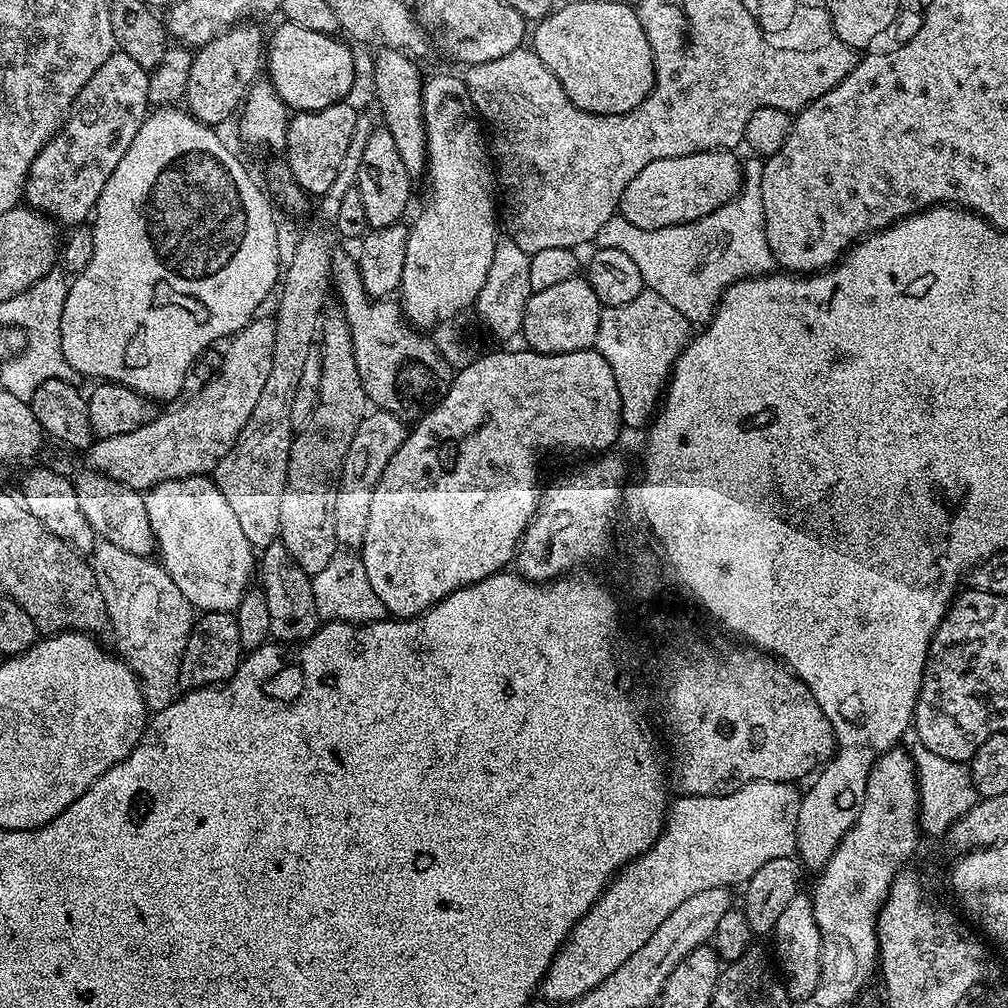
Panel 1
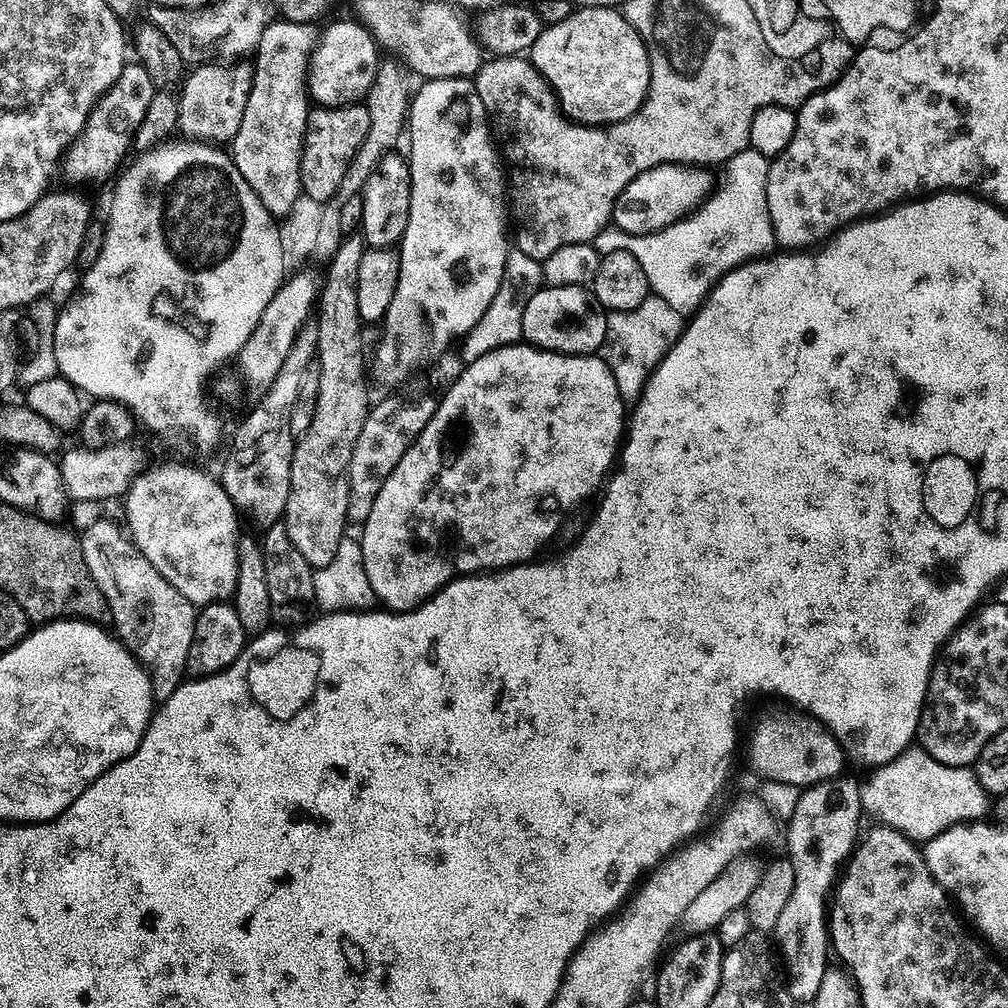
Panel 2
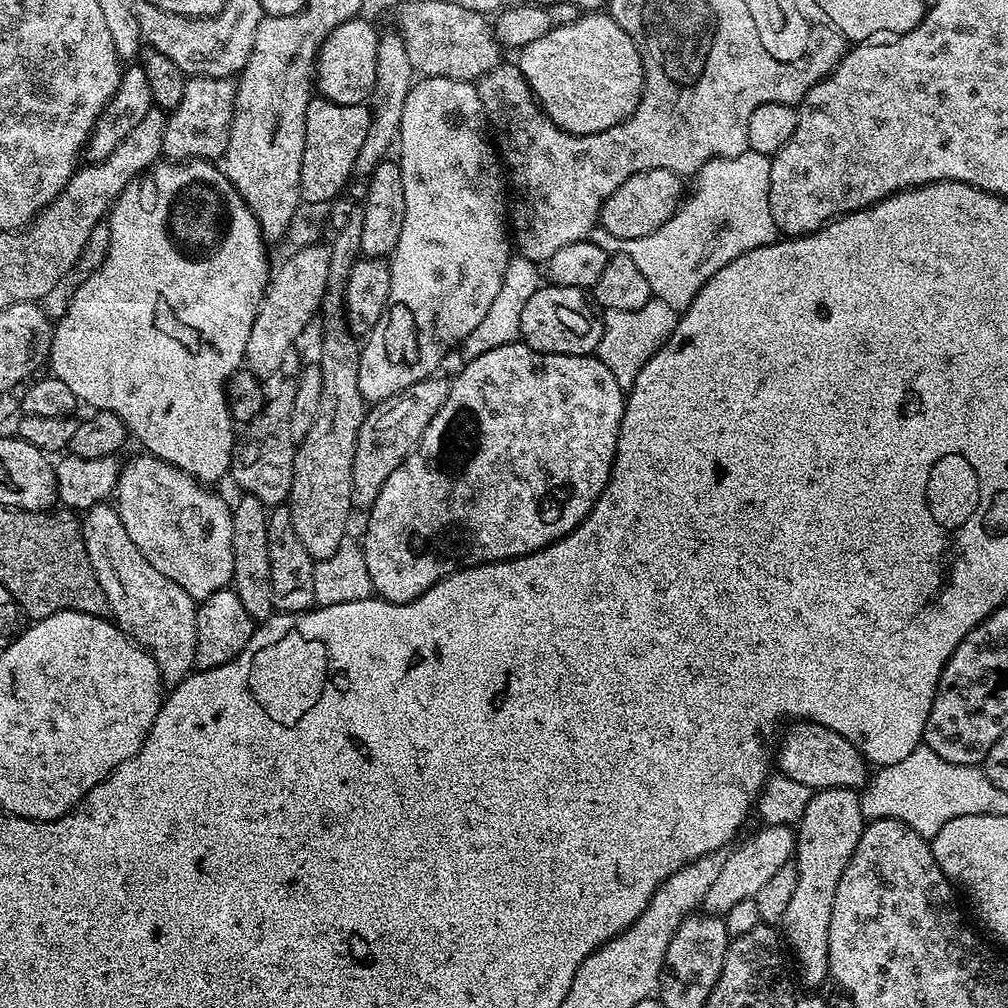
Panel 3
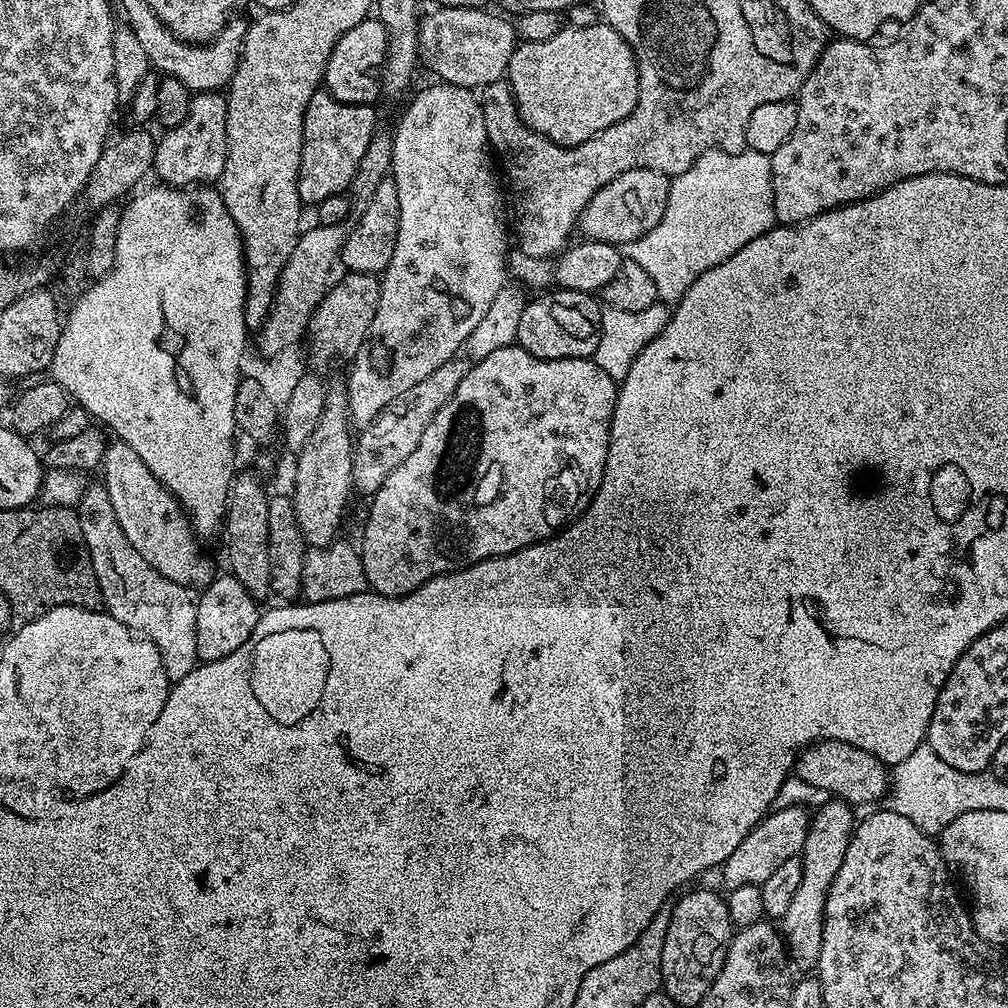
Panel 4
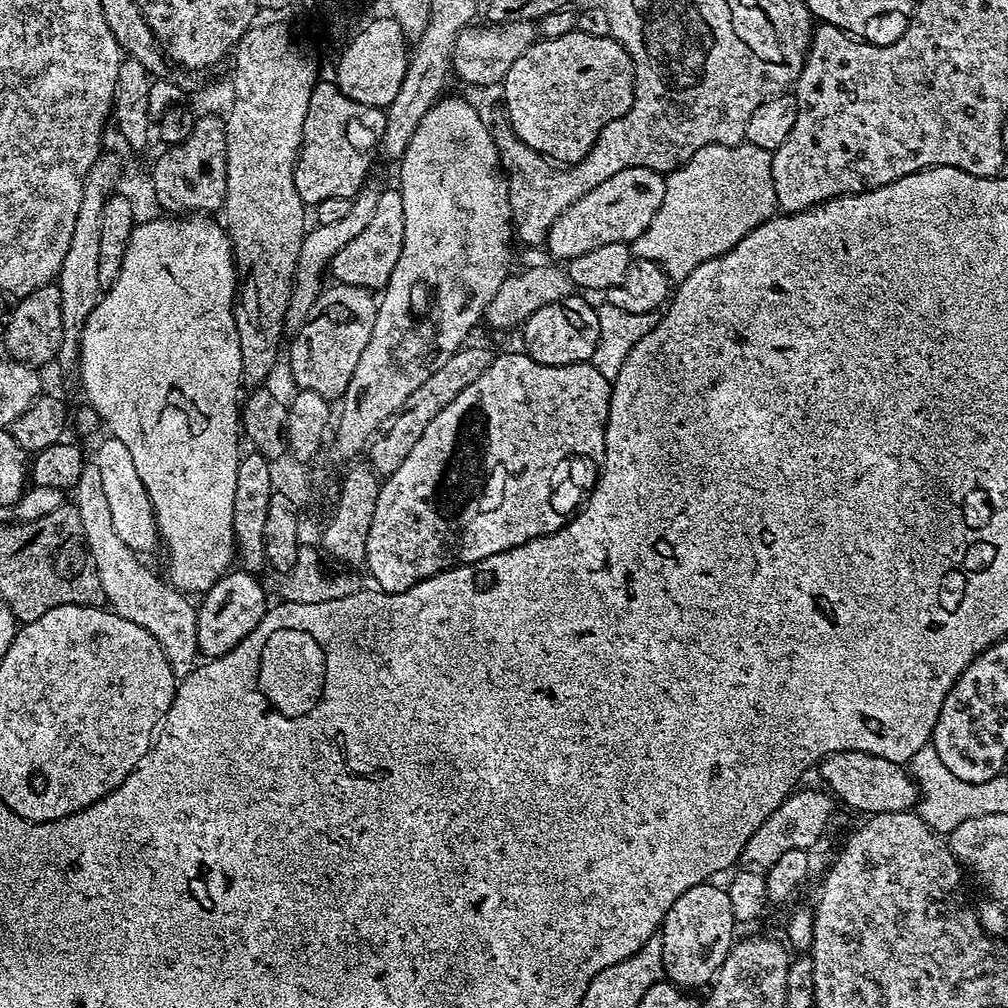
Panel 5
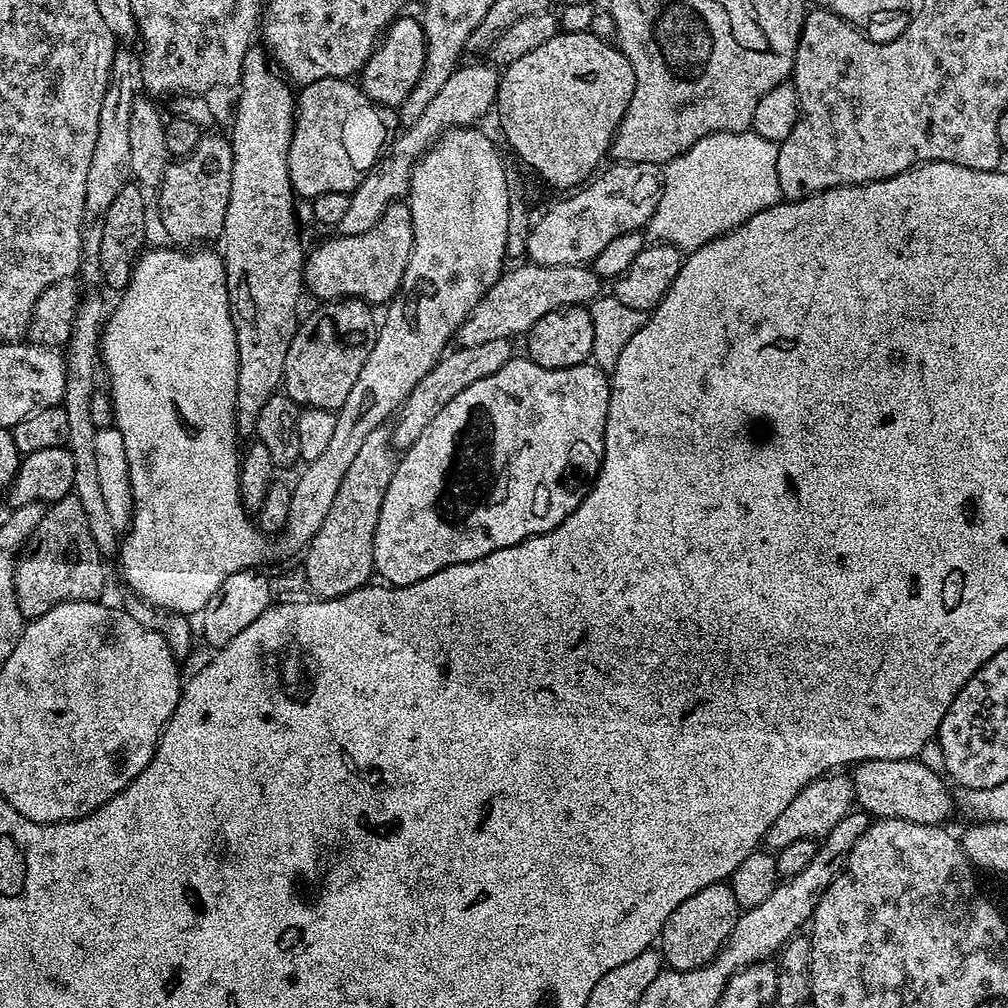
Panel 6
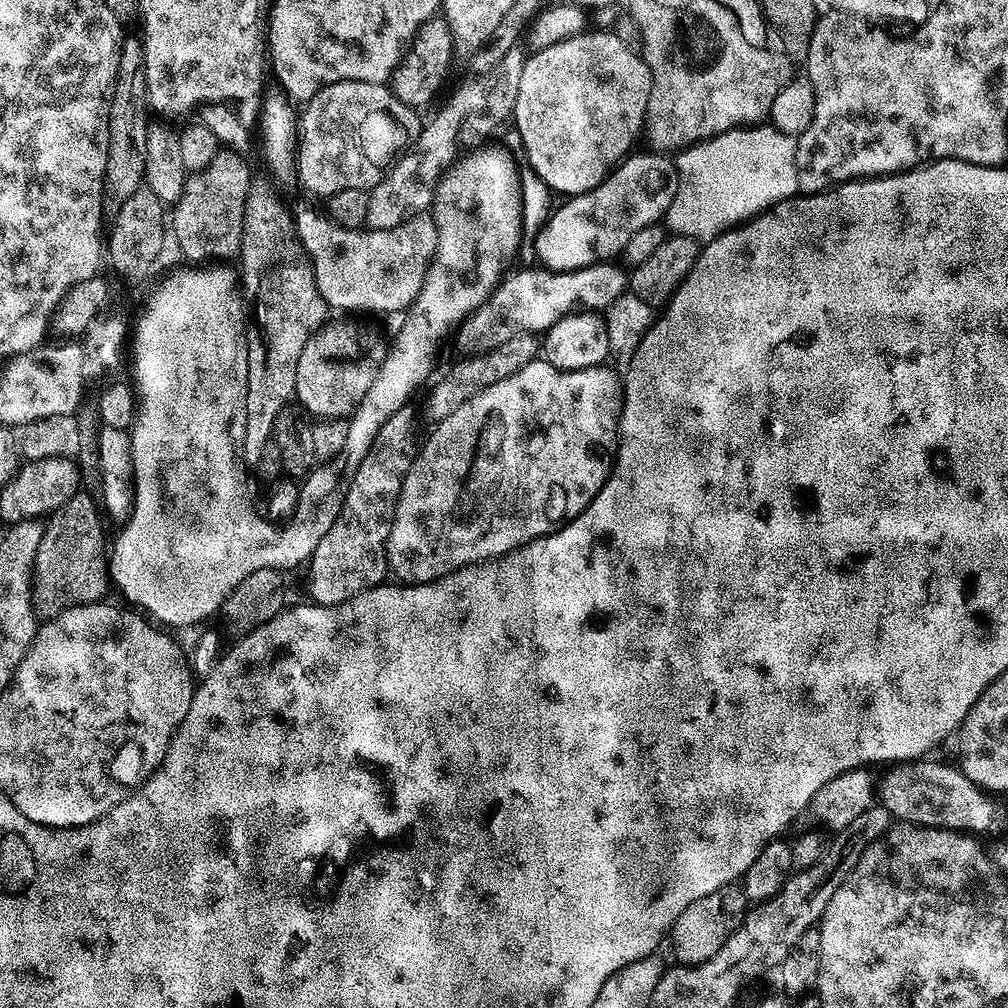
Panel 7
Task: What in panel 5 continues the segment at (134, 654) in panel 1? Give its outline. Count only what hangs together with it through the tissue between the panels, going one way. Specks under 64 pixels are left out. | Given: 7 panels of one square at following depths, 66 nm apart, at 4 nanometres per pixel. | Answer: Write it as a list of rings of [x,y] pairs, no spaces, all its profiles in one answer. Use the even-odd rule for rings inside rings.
[[[94,462],[85,463],[76,487],[71,489],[78,515],[82,518],[82,530],[86,534],[86,542],[90,554],[94,558],[94,566],[98,570],[98,578],[102,582],[104,599],[111,611],[122,618],[134,622],[134,626],[142,626],[142,630],[150,630],[154,638],[168,655],[170,670],[183,678],[197,667],[200,651],[198,650],[198,626],[196,625],[197,605],[191,604],[189,597],[173,584],[168,583],[163,575],[151,572],[143,564],[141,557],[121,536],[114,531],[114,517],[110,515],[110,506],[106,499],[106,489],[102,487],[102,474]]]

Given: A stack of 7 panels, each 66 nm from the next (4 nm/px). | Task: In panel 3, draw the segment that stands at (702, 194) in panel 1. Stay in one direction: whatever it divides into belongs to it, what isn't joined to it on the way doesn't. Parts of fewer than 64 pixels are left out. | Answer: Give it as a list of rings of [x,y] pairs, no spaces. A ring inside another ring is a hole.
[[[655,168],[634,174],[610,194],[610,198],[604,200],[604,205],[600,207],[599,227],[610,235],[615,236],[617,240],[626,238],[642,238],[658,226],[662,226],[671,218],[677,208],[682,203],[680,196],[681,177],[670,170]]]

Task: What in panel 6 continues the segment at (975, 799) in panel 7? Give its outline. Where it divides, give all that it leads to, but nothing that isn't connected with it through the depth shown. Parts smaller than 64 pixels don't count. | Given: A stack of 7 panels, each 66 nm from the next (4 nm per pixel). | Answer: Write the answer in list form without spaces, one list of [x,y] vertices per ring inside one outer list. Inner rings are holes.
[[[919,758],[861,760],[855,765],[851,778],[859,807],[867,812],[869,817],[886,820],[898,818],[913,820],[919,824],[943,825],[944,819],[952,812],[952,796],[948,793],[949,781],[937,769],[926,766]]]

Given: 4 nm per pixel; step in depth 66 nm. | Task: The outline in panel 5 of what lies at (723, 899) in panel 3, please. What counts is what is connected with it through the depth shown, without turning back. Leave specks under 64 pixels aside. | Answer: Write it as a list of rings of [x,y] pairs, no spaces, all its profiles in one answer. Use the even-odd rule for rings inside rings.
[[[801,787],[793,791],[787,800],[750,834],[748,845],[742,853],[743,863],[748,866],[767,866],[778,862],[782,854],[787,854],[790,850],[812,850],[812,847],[820,840],[820,835],[828,828],[828,823],[832,820],[832,804],[834,800],[827,791],[815,792],[812,788]]]

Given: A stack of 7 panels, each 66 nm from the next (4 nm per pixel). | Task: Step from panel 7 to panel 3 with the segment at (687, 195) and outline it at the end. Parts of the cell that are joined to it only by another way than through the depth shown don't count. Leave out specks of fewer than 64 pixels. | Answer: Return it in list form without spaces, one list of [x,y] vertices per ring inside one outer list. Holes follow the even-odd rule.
[[[751,150],[743,152],[740,156],[734,158],[726,158],[725,160],[707,160],[701,166],[700,171],[695,173],[694,181],[696,180],[696,193],[692,197],[685,199],[677,208],[675,214],[667,220],[662,226],[658,226],[658,230],[654,230],[650,234],[646,234],[642,238],[626,238],[625,240],[617,240],[615,236],[603,230],[593,231],[590,240],[592,243],[602,246],[602,250],[606,253],[619,253],[621,256],[630,258],[634,262],[634,266],[638,266],[638,271],[646,277],[646,282],[650,282],[650,290],[653,297],[662,302],[666,302],[666,306],[670,306],[676,311],[677,314],[683,313],[684,309],[690,306],[690,302],[694,302],[694,298],[698,294],[698,290],[702,290],[702,286],[706,286],[706,282],[710,278],[714,278],[714,274],[718,274],[718,270],[722,270],[722,266],[726,266],[730,262],[734,262],[734,258],[738,258],[742,254],[746,254],[750,250],[754,250],[760,246],[766,246],[773,243],[777,239],[778,233],[776,231],[776,223],[770,214],[770,166],[772,165],[771,159],[762,153],[756,153]]]

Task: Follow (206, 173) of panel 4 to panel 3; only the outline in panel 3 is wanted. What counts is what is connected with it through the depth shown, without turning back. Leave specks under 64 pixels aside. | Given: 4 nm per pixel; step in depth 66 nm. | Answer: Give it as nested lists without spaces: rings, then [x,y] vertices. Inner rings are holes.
[[[191,77],[185,83],[182,98],[167,117],[163,155],[188,156],[187,158],[199,158],[209,162],[215,161],[215,156],[223,157],[228,150],[232,119],[236,114],[237,87],[237,81],[232,78]]]

